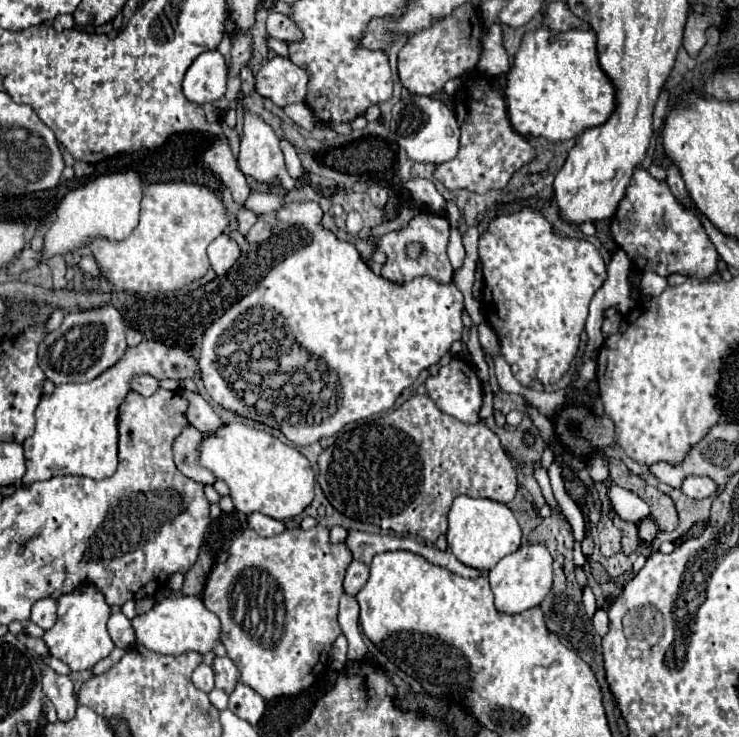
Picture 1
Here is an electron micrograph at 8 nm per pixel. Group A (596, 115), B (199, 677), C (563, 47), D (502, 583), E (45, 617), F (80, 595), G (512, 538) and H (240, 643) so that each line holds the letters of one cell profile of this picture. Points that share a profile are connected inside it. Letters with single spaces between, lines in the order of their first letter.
A C
B
D
E
F
G
H

